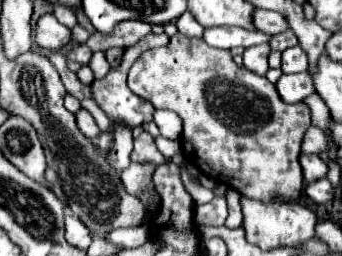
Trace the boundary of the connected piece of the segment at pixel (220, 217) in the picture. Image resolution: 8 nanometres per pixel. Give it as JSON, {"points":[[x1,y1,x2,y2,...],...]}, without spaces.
{"points":[[212,199,206,205,198,205,196,207,196,221,204,223,204,225,212,225,212,227,222,227,226,223,228,217,228,209,226,209,226,199]]}

